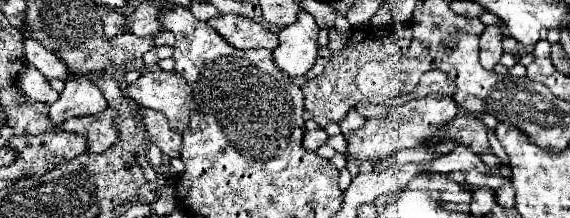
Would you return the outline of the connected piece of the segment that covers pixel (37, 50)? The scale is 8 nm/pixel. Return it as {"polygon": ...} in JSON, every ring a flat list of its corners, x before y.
{"polygon":[[23,38,23,48,25,48,25,58,29,64,33,64,45,78,61,78,67,80,67,70,65,64,57,60,55,54,51,54,41,42,33,38]]}

